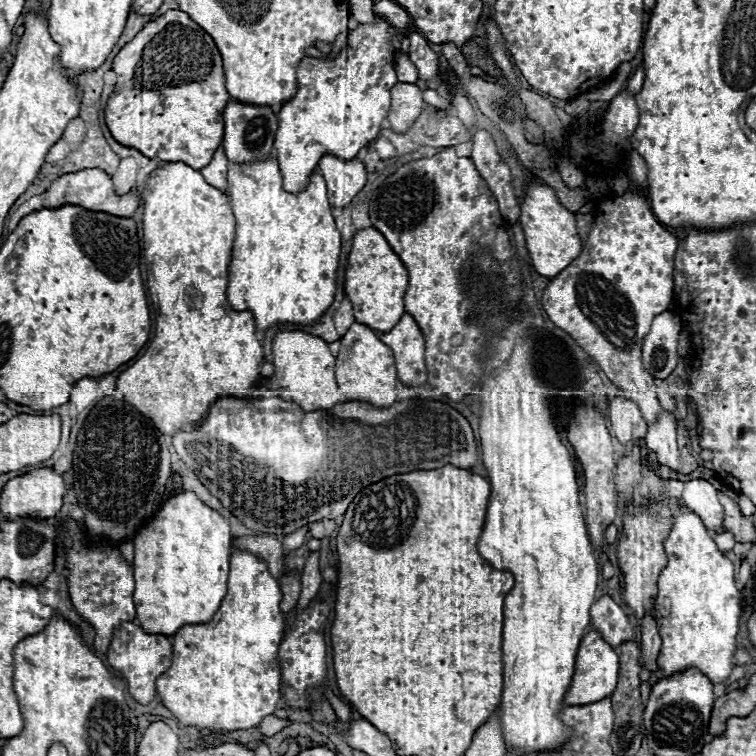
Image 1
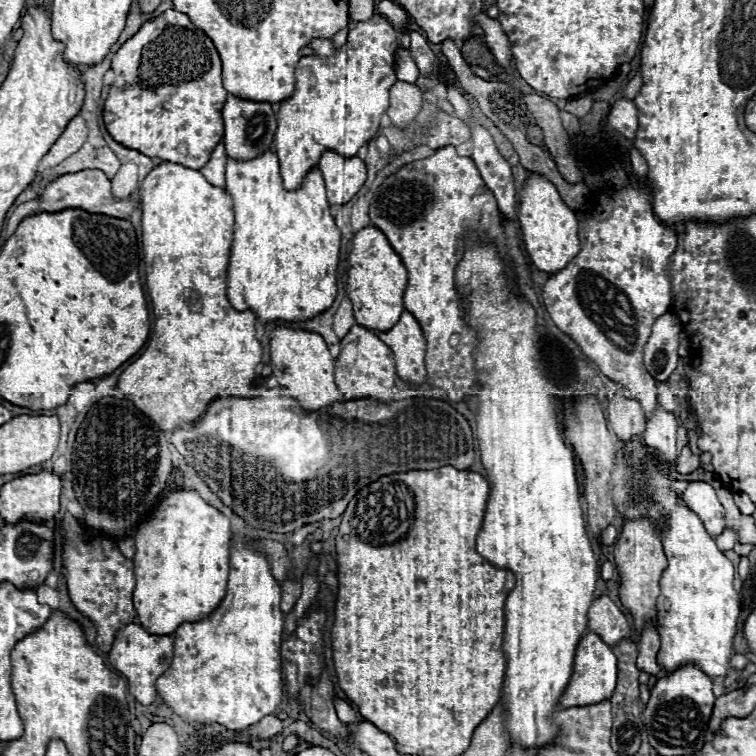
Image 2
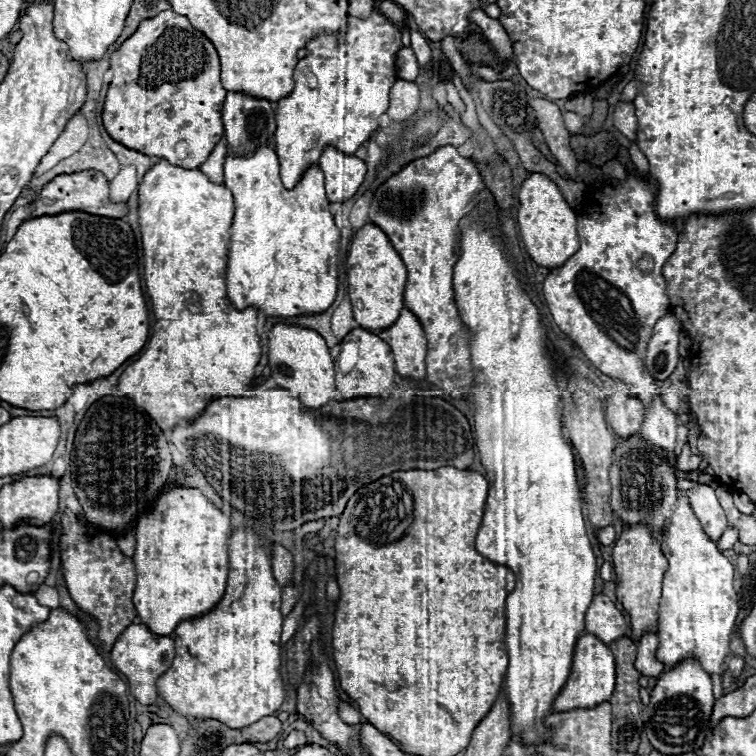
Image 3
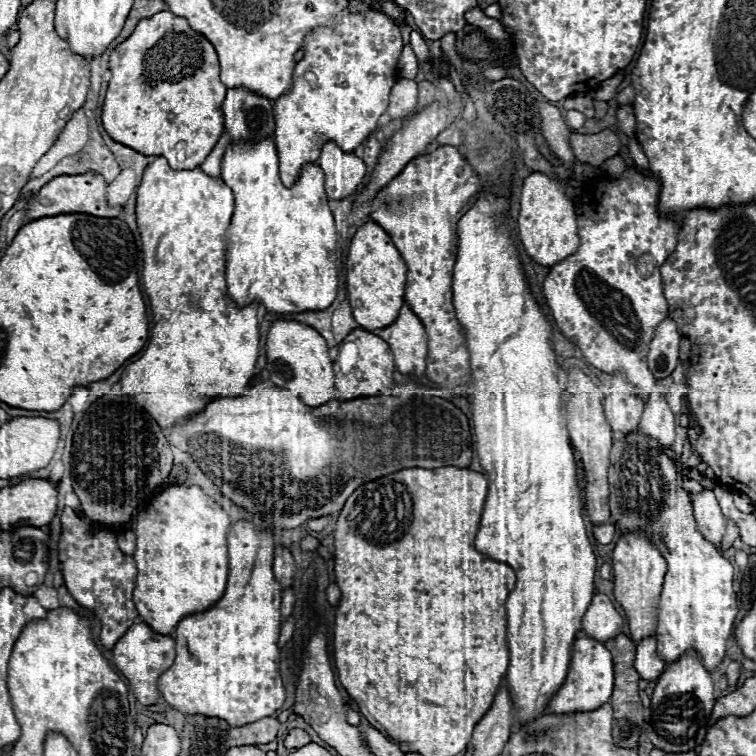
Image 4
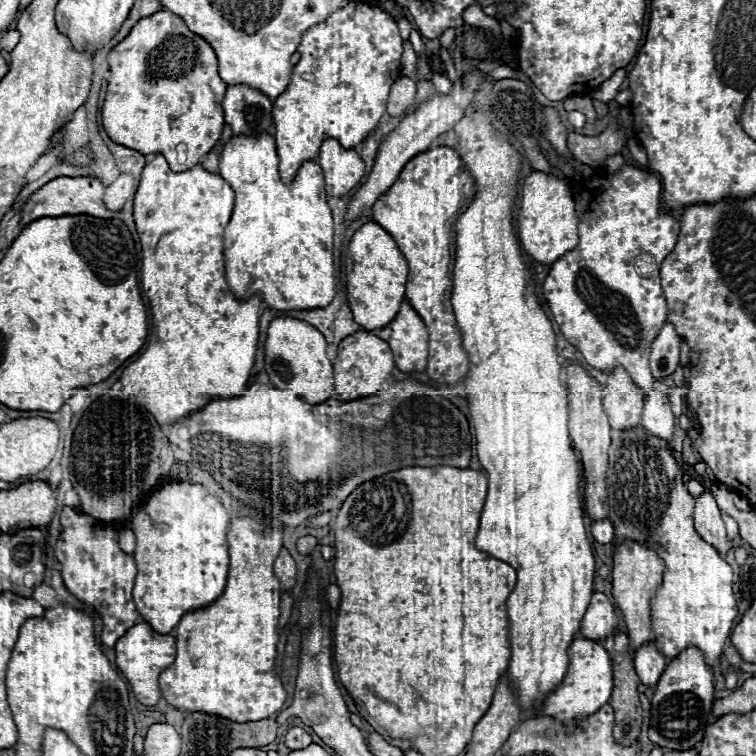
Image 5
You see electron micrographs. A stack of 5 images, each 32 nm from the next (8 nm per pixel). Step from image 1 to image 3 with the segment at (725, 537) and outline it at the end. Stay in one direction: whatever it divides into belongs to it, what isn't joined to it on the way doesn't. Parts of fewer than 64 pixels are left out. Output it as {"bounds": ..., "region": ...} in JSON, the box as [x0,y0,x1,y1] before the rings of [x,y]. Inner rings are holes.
{"bounds":[718,526,738,550],"region":[[[728,526],[726,532],[722,534],[722,538],[718,540],[718,548],[720,550],[730,550],[736,540],[738,540],[738,530],[734,526]]]}

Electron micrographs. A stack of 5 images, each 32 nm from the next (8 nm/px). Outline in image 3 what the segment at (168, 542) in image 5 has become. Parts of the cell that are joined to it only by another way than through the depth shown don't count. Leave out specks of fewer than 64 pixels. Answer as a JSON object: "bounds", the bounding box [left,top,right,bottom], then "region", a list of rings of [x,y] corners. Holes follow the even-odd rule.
{"bounds":[132,486,230,634],"region":[[[178,486],[164,492],[154,502],[154,506],[137,519],[134,532],[136,549],[132,558],[138,574],[134,606],[142,624],[146,624],[154,634],[172,634],[182,620],[202,616],[220,602],[228,578],[230,518],[220,508],[216,508],[198,488]]]}

